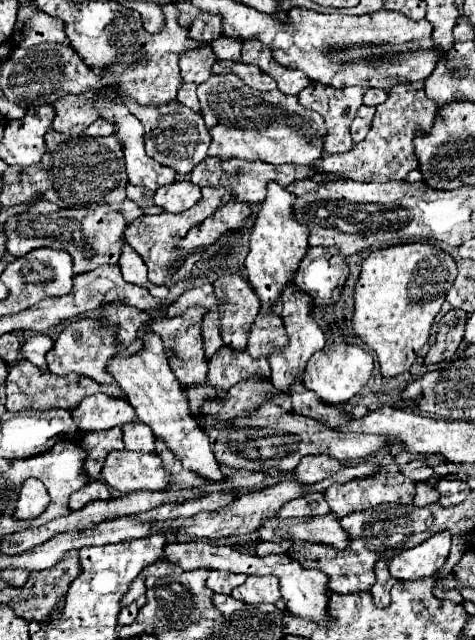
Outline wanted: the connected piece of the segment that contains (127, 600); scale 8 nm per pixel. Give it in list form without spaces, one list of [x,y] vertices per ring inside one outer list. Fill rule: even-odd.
[[[136,577],[136,581],[132,581],[128,593],[122,597],[122,607],[128,607],[130,603],[134,603],[140,595],[144,595],[144,577]]]

